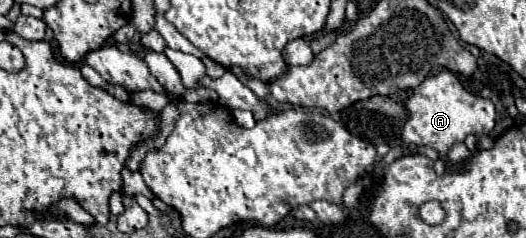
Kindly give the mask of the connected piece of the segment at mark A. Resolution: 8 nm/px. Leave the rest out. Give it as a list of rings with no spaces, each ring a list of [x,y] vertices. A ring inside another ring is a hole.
[[[447,69],[441,70],[435,76],[427,76],[421,82],[421,86],[417,86],[417,90],[413,92],[413,96],[407,102],[407,110],[409,110],[409,120],[403,126],[403,140],[413,142],[413,144],[431,146],[431,148],[439,150],[441,156],[447,156],[447,150],[455,142],[463,142],[465,136],[469,136],[469,134],[489,134],[495,126],[495,106],[493,106],[493,102],[467,92],[463,88],[463,84],[459,82],[459,78]]]

